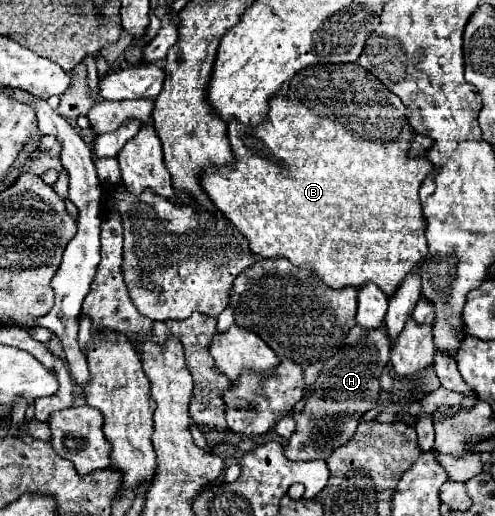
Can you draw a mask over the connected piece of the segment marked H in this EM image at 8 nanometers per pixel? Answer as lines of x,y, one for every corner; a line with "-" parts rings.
353,326
347,334
347,344
339,354
325,362
315,362
305,368
305,394
295,404
297,430
285,446
285,454
291,460
325,460
333,450
347,444
363,414
375,408
379,400
379,378
389,362
391,344
385,330
369,332

